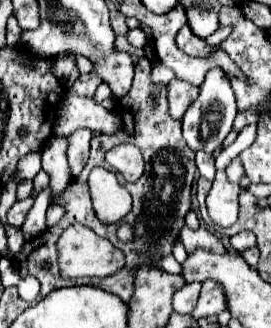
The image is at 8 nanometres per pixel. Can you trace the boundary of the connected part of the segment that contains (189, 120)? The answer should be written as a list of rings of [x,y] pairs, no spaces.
[[[221,69],[209,71],[207,79],[203,81],[203,85],[199,89],[201,89],[199,97],[195,99],[195,103],[187,109],[187,113],[183,117],[183,137],[193,151],[213,153],[217,147],[221,147],[223,139],[229,135],[229,131],[233,127],[233,121],[237,115],[235,95]]]

